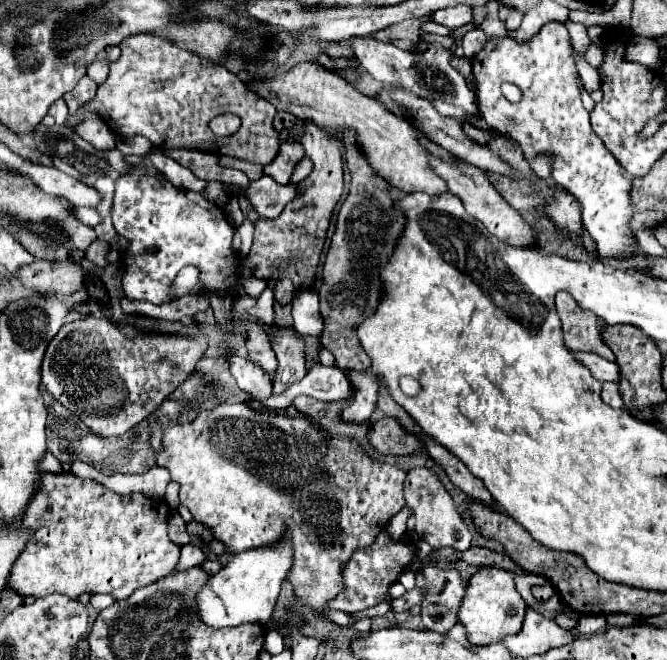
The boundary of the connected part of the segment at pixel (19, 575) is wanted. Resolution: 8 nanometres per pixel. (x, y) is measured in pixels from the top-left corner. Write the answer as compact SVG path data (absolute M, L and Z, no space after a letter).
M43 473L41 493L29 505L23 523L25 527L35 529L35 537L17 557L7 583L21 597L45 597L51 593L61 593L77 599L83 593L107 593L113 599L127 599L135 589L151 585L169 575L179 563L181 545L173 543L167 535L167 517L167 503L163 499L149 499L141 493L119 495L73 473Z

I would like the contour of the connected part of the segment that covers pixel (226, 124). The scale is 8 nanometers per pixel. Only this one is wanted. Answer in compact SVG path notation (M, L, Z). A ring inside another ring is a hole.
M225 113L225 115L219 115L219 117L213 117L209 121L209 129L219 135L219 137L227 137L227 135L233 135L237 133L237 129L241 127L241 119L233 113Z

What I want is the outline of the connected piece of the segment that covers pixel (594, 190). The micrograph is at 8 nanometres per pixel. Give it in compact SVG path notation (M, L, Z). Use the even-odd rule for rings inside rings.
M557 21L545 23L527 43L517 43L511 37L487 41L473 57L473 77L479 111L487 125L517 143L527 161L549 155L555 183L581 201L583 223L597 245L597 259L631 259L639 251L631 229L633 179L623 175L613 153L597 139L589 125L589 111L581 103L571 37L565 25ZM505 81L521 89L523 97L519 103L509 103L503 97L501 85Z

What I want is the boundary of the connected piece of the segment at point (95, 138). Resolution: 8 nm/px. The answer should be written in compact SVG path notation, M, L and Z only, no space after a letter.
M85 113L85 119L73 127L73 131L89 141L97 149L113 149L115 147L115 135L105 127L105 121L97 113Z

